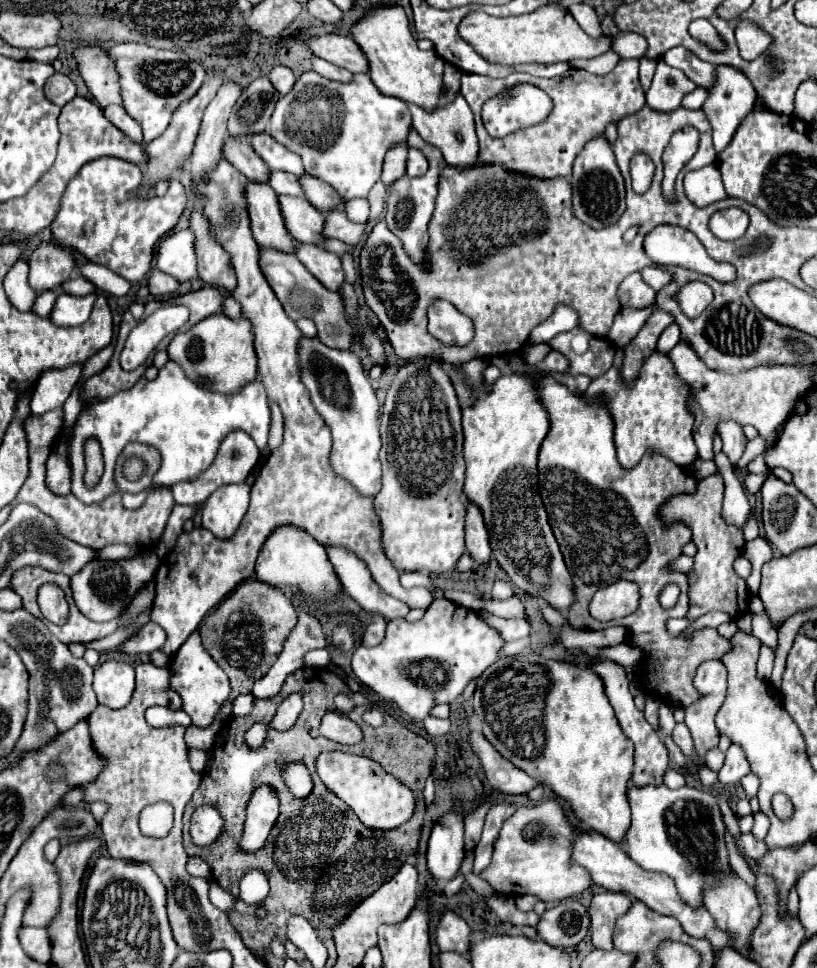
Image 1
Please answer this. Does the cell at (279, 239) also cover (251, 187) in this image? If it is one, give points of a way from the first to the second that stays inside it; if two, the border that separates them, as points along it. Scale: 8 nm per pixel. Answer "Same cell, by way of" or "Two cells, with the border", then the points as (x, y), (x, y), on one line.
Same cell, by way of (272, 229)

